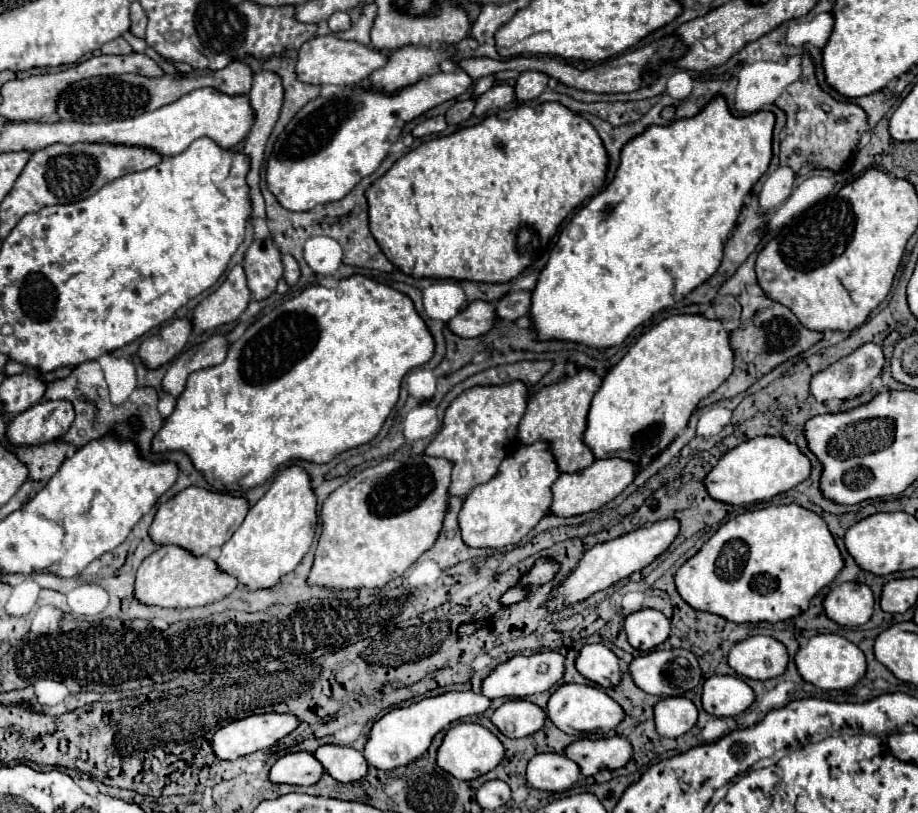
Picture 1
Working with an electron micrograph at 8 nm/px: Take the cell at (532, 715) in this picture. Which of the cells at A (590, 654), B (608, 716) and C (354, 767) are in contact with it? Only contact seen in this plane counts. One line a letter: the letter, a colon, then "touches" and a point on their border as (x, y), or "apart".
A: apart
B: touches (546, 713)
C: apart

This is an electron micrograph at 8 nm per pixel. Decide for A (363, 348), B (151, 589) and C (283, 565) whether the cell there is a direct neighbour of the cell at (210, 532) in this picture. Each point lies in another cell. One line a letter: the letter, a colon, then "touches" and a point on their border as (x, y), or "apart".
A: touches (224, 492)
B: touches (184, 549)
C: touches (234, 530)

